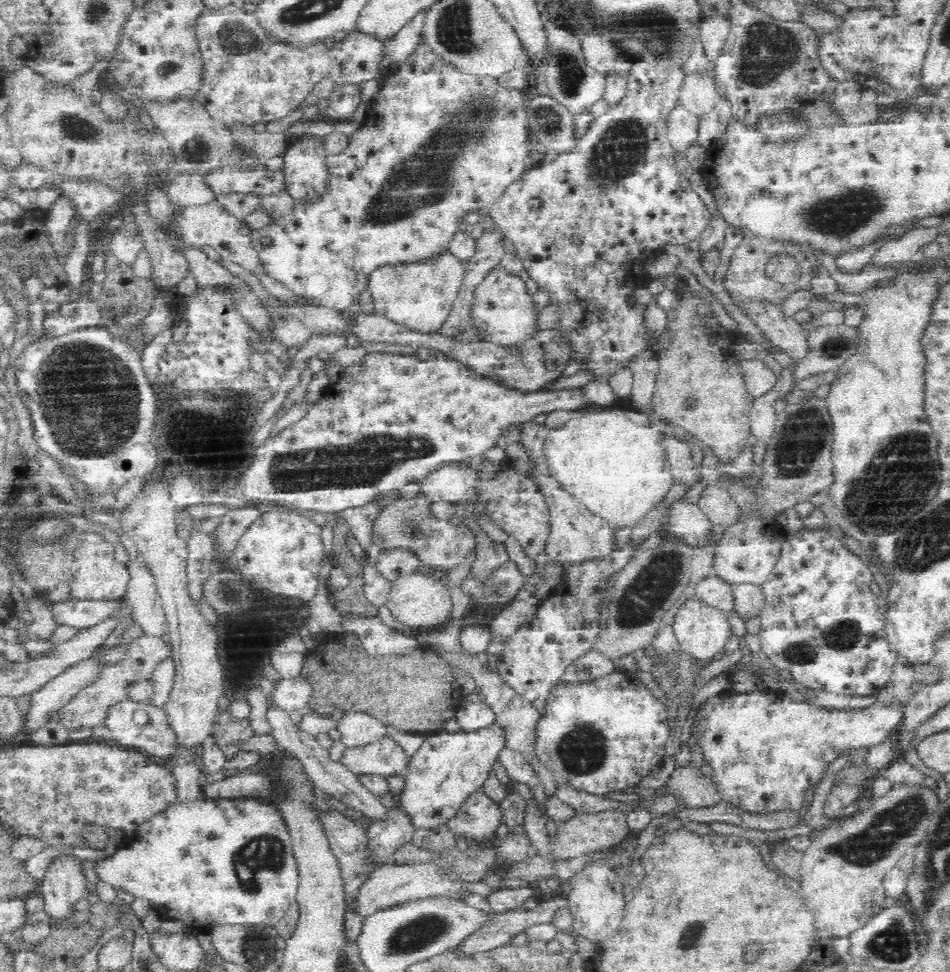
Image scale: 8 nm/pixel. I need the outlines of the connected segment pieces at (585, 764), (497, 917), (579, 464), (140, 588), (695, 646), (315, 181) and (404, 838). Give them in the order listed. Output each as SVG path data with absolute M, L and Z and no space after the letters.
M616 670L609 676L604 676L604 678L595 679L594 681L589 680L582 684L557 684L546 702L546 714L537 723L536 730L535 754L539 762L555 776L560 785L566 782L568 785L588 794L603 795L605 797L625 794L652 771L667 766L669 761L669 757L665 753L665 747L671 728L668 725L665 704L661 701L661 697L656 690L648 688L644 684L643 679L636 678L628 672Z
M564 890L551 894L551 897L532 910L512 909L504 912L491 912L488 920L459 945L463 952L480 952L507 945L516 934L525 932L530 926L551 922L554 912L567 905Z
M601 408L590 414L573 417L566 424L548 432L544 440L544 448L541 449L545 470L550 477L556 479L561 490L570 492L592 514L607 520L614 530L636 527L639 520L647 518L657 510L657 506L675 484L670 474L671 468L666 458L666 450L656 430L660 428L634 424L628 418L626 409L604 410Z
M138 558L126 564L125 569L130 575L125 597L132 609L135 624L141 626L148 636L167 638L169 622L154 579L148 574L148 567L144 567L141 558Z
M698 598L688 599L676 613L672 624L673 636L681 650L689 652L698 660L712 660L721 655L730 638L728 615L723 610L712 608Z
M303 134L291 139L285 151L284 188L294 200L316 198L324 192L325 147L323 139L314 135Z
M393 795L396 806L393 810L386 810L386 817L372 821L367 829L369 848L375 856L375 862L384 865L391 856L406 843L413 840L416 827L409 814L403 809L399 795Z

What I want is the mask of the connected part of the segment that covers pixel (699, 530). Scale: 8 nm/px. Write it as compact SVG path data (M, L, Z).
M676 500L668 509L667 534L679 538L692 548L706 546L713 524L696 502Z

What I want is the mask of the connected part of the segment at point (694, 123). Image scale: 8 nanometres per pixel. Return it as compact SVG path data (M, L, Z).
M676 105L667 118L667 137L674 152L685 153L698 138L700 119L680 105Z

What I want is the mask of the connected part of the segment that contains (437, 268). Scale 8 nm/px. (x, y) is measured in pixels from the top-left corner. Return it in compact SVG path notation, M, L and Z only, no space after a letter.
M443 253L439 259L428 260L425 265L382 267L373 271L368 290L373 298L370 310L418 332L439 332L439 328L452 314L451 308L465 276L465 262L452 253Z

